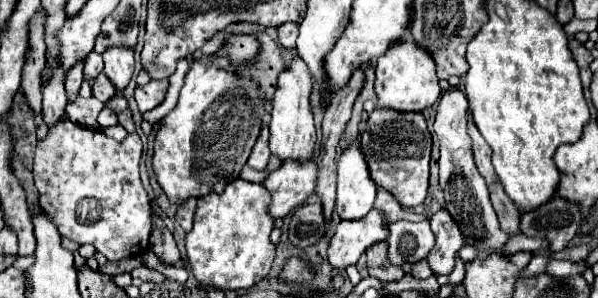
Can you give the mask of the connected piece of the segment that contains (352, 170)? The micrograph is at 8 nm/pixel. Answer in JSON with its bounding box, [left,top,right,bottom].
[336,139,376,219]

